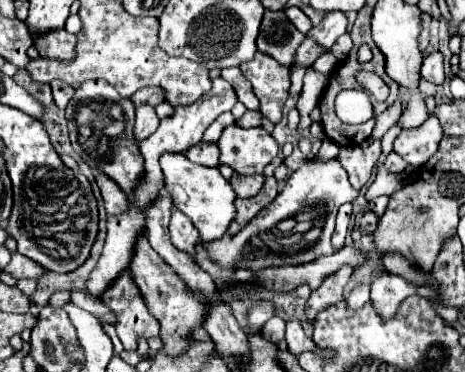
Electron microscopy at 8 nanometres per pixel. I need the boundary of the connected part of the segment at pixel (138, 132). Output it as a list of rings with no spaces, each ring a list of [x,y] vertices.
[[[138,106],[136,108],[136,124],[134,124],[134,136],[136,140],[144,140],[148,138],[150,134],[156,132],[158,128],[158,116],[156,116],[156,110],[152,106]]]

